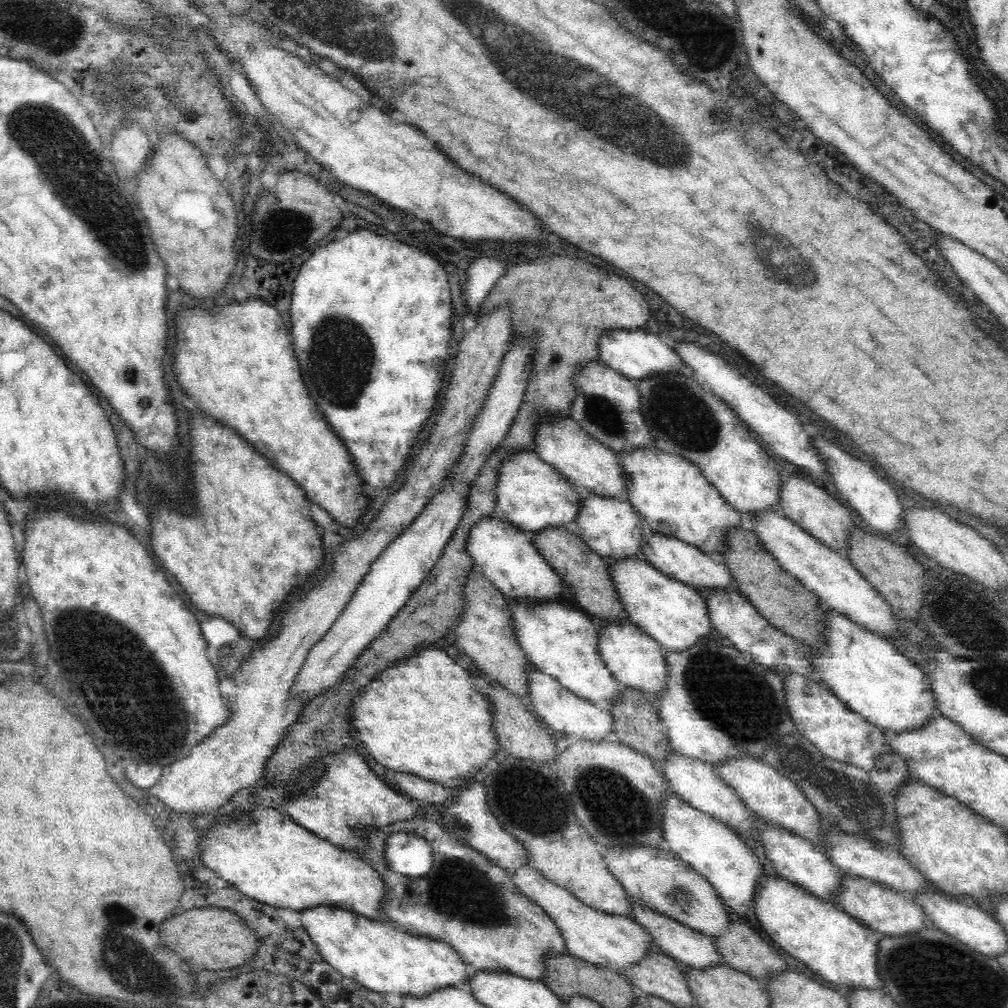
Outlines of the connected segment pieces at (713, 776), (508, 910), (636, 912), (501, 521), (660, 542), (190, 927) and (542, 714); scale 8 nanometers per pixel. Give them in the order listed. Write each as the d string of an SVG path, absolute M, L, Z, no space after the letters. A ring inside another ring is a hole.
M672 754L672 758L662 764L662 768L666 772L665 778L668 780L669 788L672 788L680 799L688 802L692 808L721 821L722 824L733 829L740 838L743 838L744 834L747 834L747 837L751 836L754 819L758 819L755 812L743 804L732 787L723 783L712 764L700 759L682 758L682 755L678 758L676 754Z
M418 817L378 828L368 848L356 856L364 858L383 878L387 894L381 909L395 927L449 944L471 970L501 970L543 982L547 953L570 955L558 926L511 882L509 869L494 864L481 852L469 851L433 821ZM397 832L418 835L430 845L432 868L424 877L404 876L389 868L384 847L387 838Z
M632 901L631 908L632 920L646 928L647 934L652 938L652 943L663 954L680 964L697 969L707 969L711 966L724 964L715 946L714 938L711 936L695 931L684 924L679 924L677 921L671 920L660 913L654 913L652 909L638 905L634 901Z
M501 516L483 517L467 535L467 554L498 590L514 601L560 602L563 580L535 548L532 535Z
M647 528L643 536L643 554L646 561L669 577L682 581L682 583L694 587L694 589L732 589L738 591L737 584L731 575L730 569L709 553L694 545L686 544L674 537L667 537L662 533L650 532Z
M217 906L196 907L175 914L161 927L159 934L163 943L194 969L232 970L251 961L261 944L254 930L234 910Z
M528 666L524 675L527 676L529 707L554 734L597 742L613 739L614 721L609 710L576 696L554 678L539 672L535 666Z

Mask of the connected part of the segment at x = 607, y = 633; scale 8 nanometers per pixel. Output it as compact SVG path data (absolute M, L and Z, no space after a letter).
M628 620L622 621L622 624L608 624L600 630L598 653L603 664L606 664L606 669L614 675L614 679L624 682L626 687L644 694L662 693L667 687L668 667L660 644L636 625L632 626Z

